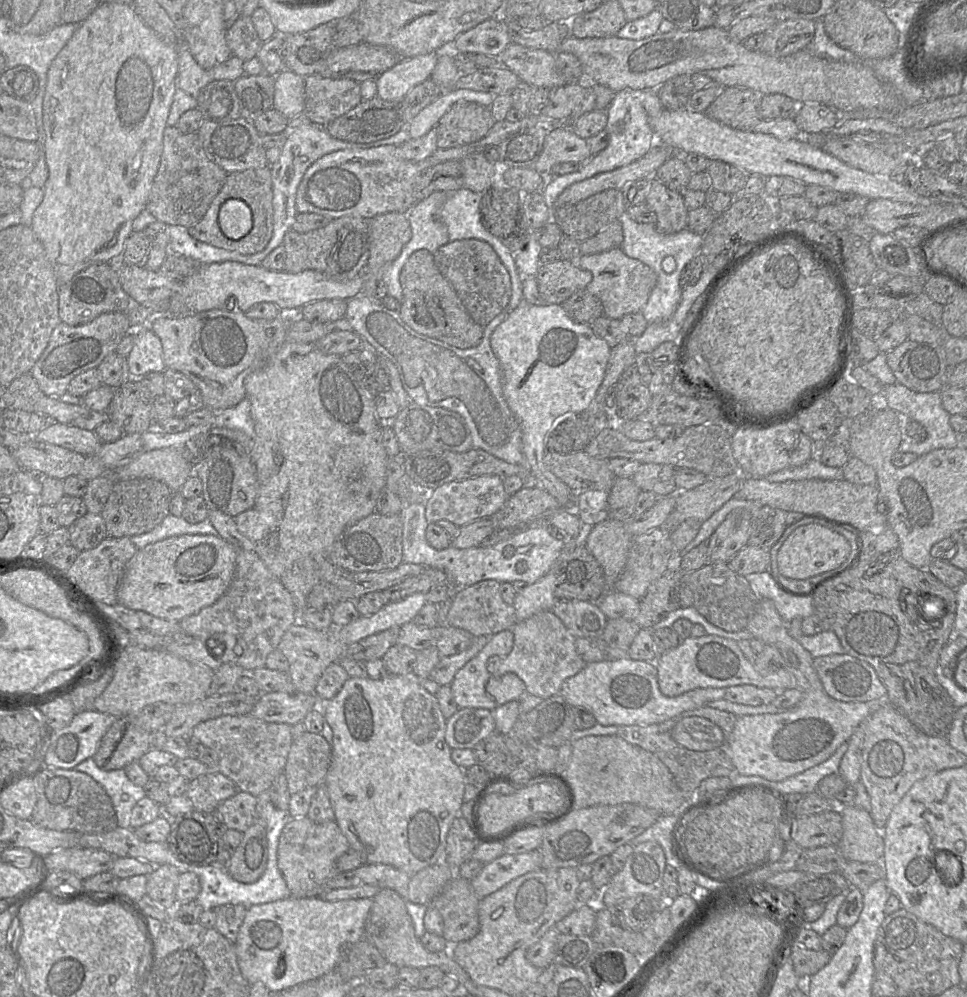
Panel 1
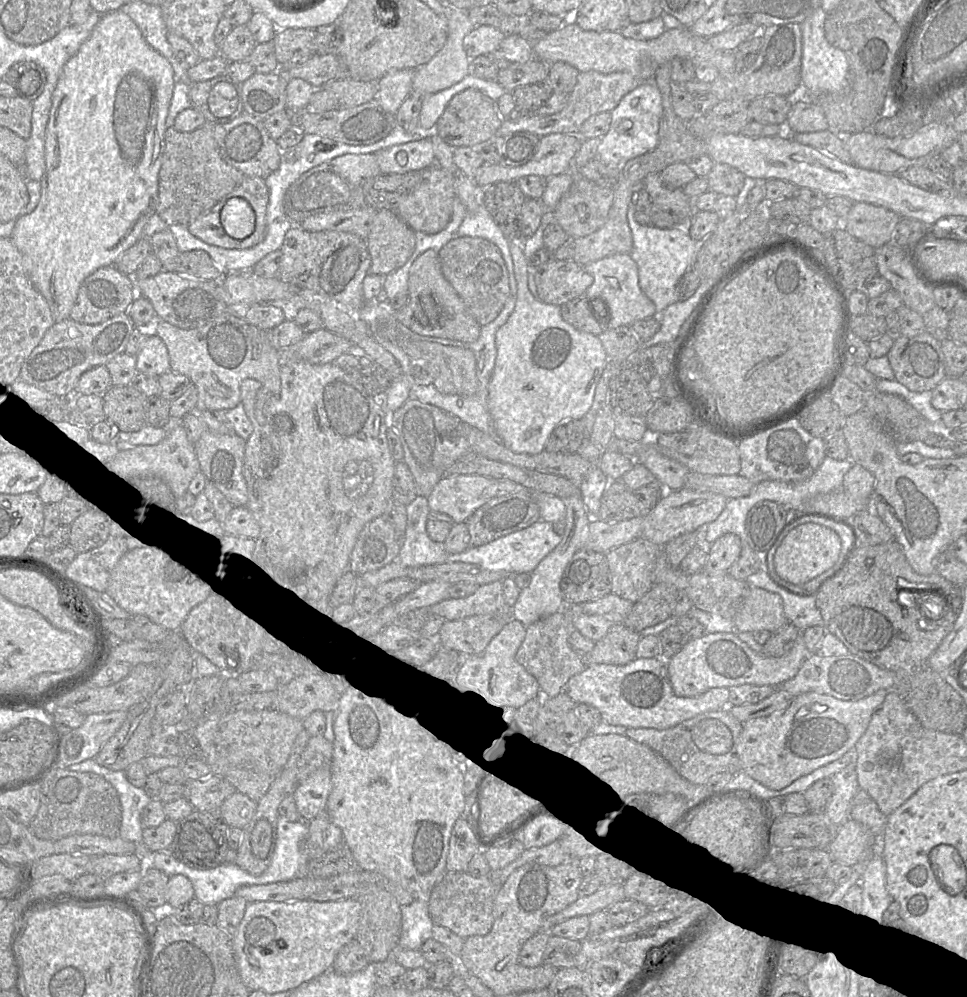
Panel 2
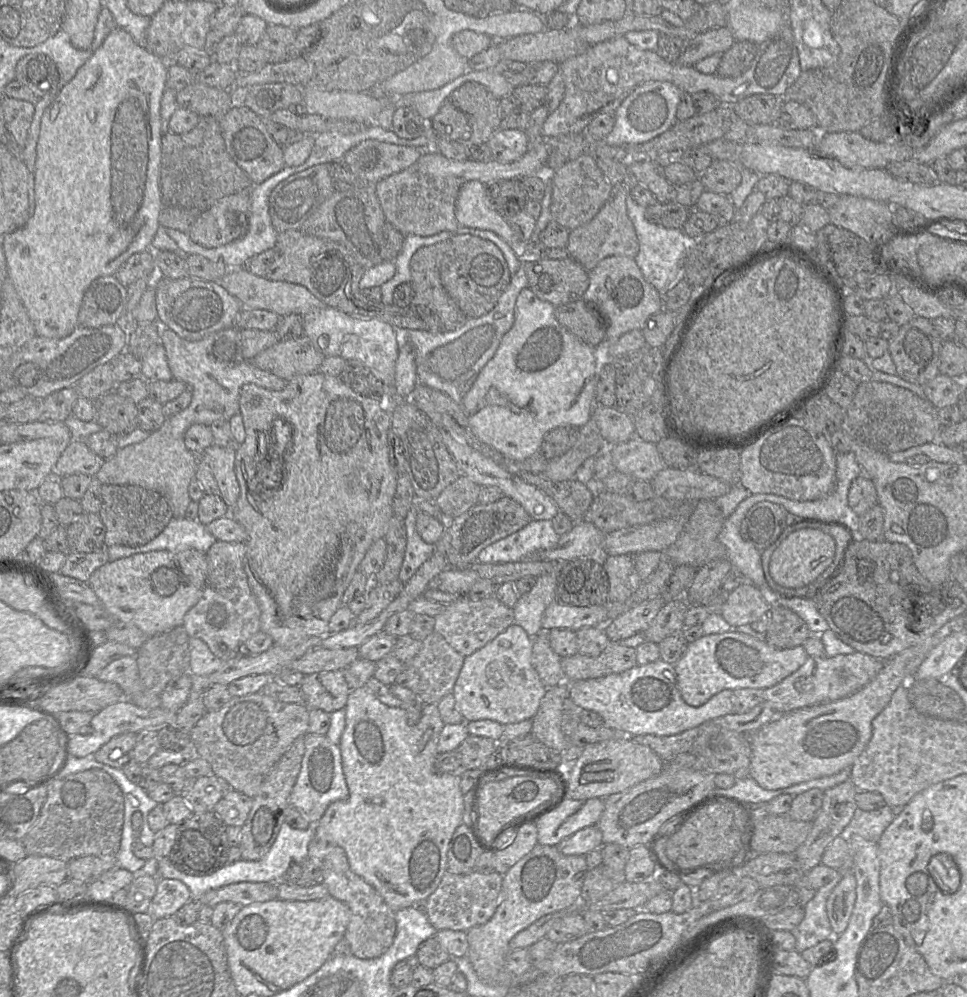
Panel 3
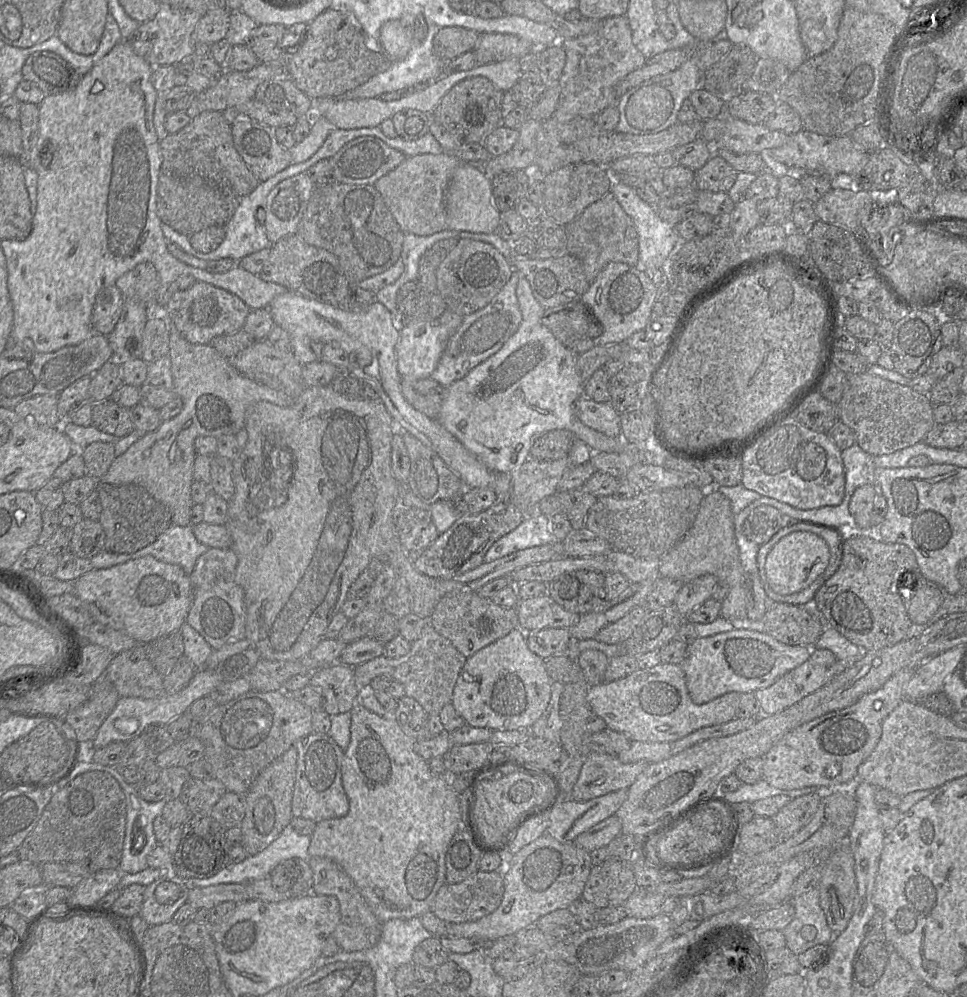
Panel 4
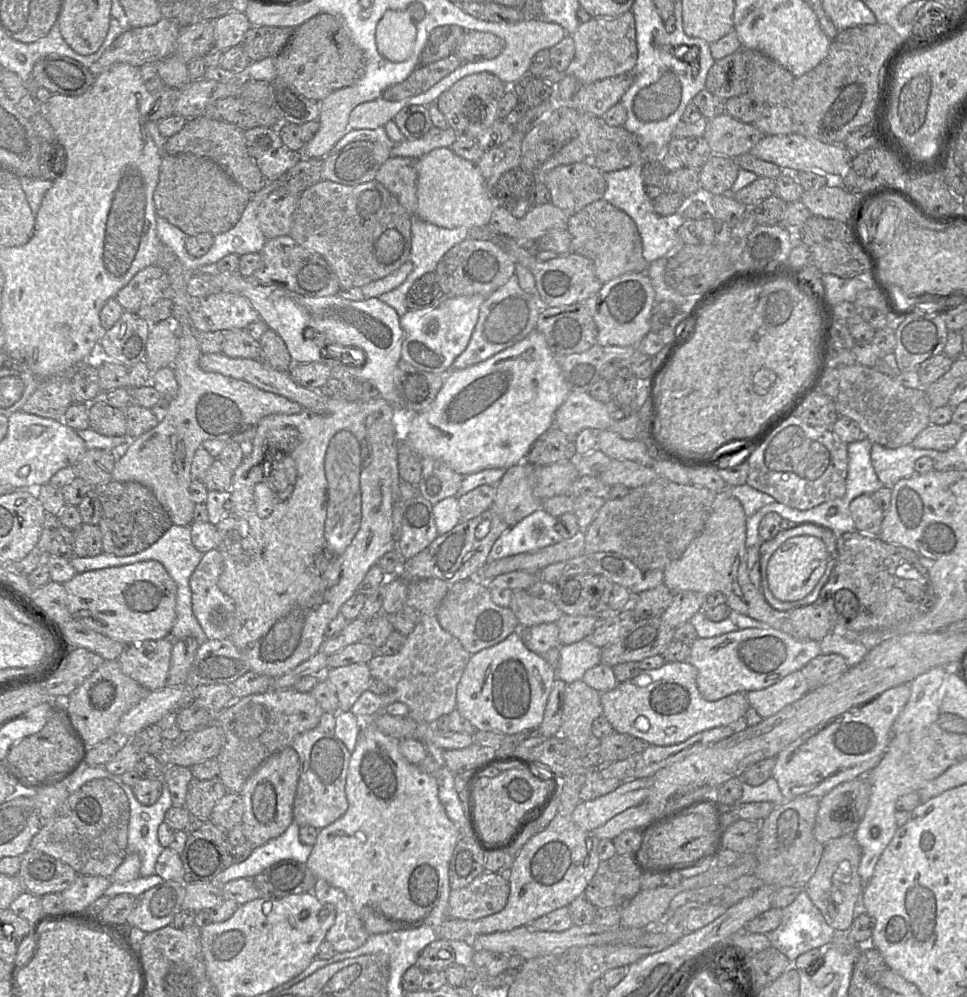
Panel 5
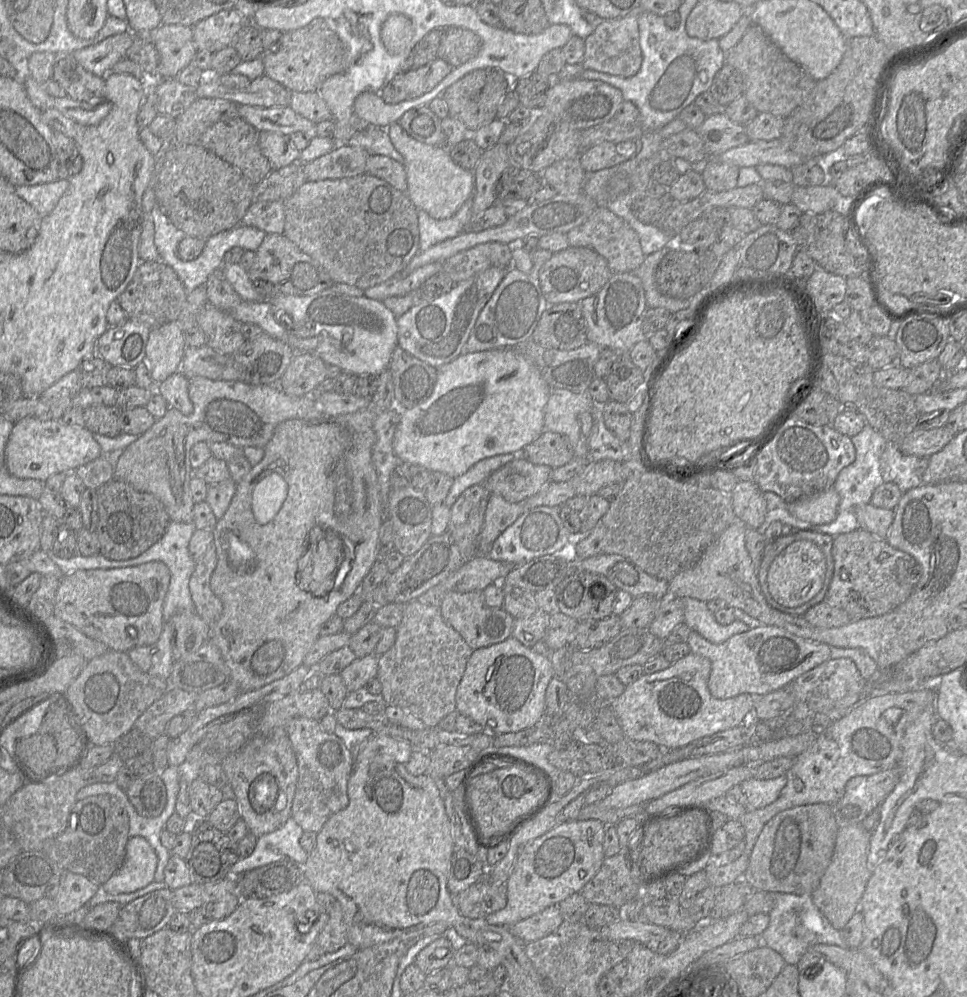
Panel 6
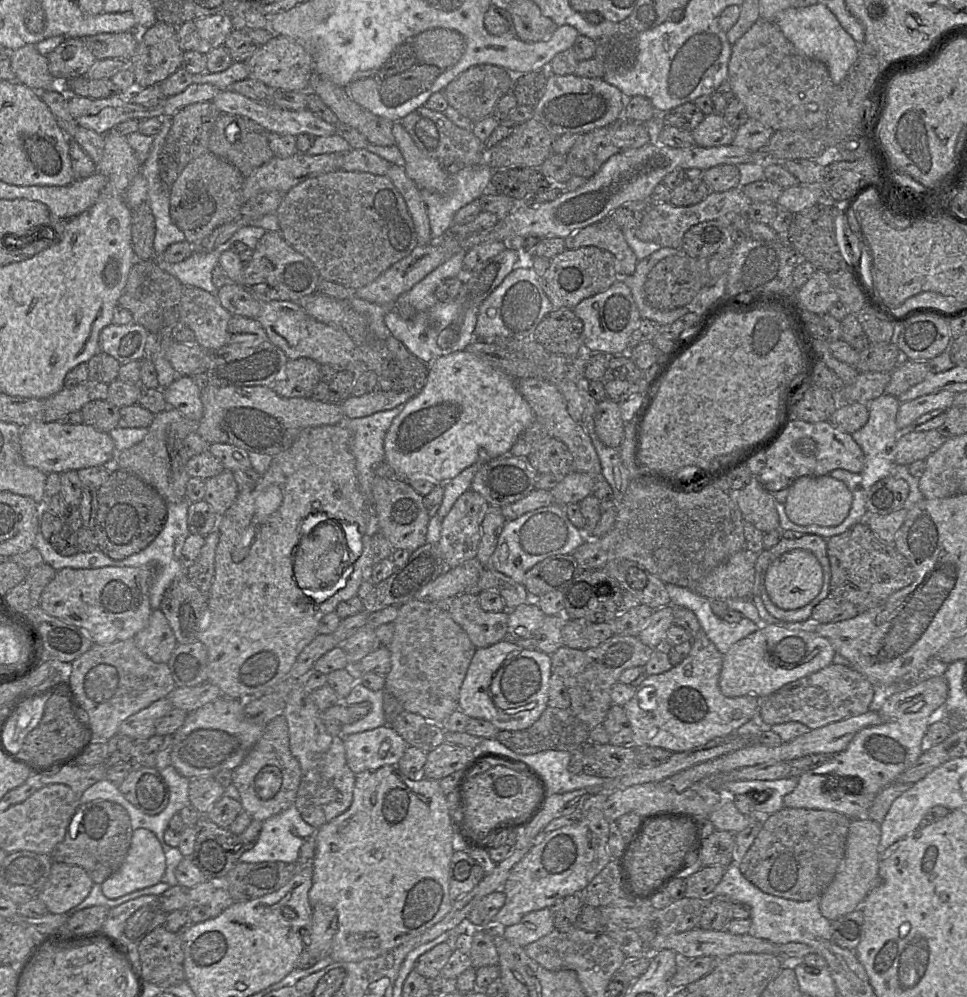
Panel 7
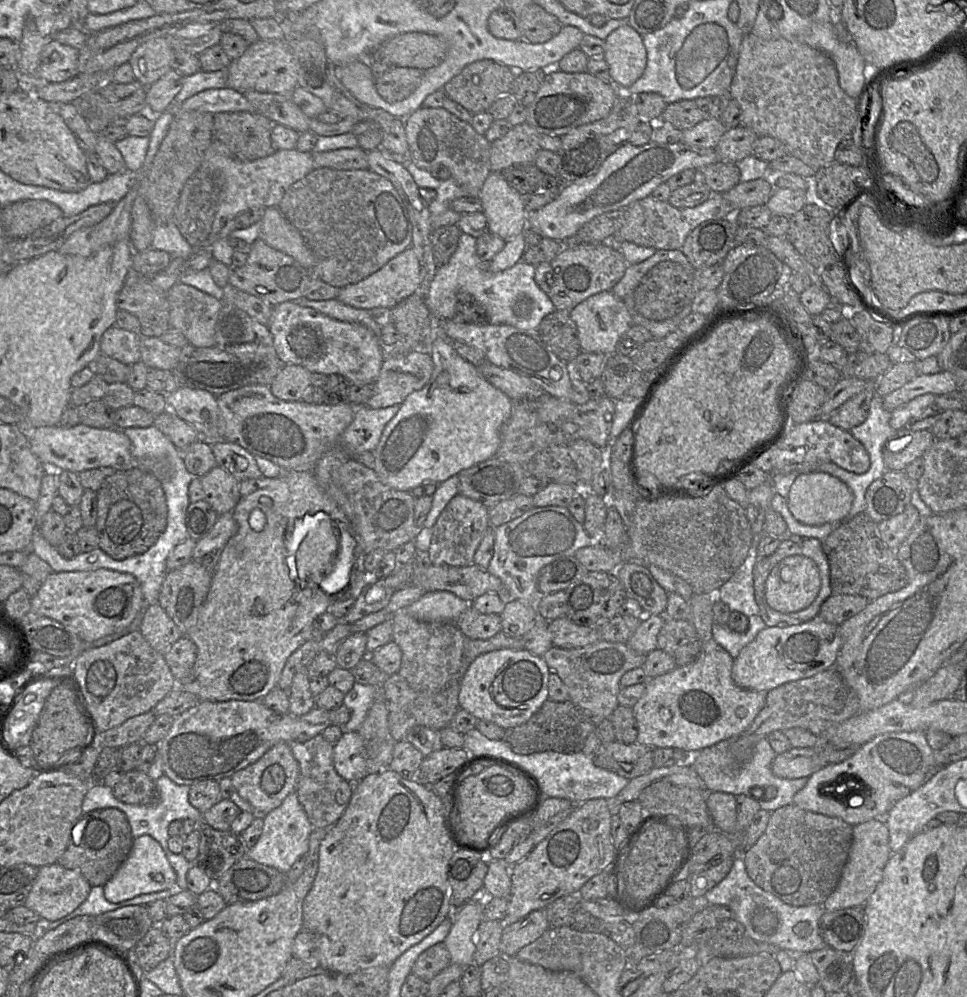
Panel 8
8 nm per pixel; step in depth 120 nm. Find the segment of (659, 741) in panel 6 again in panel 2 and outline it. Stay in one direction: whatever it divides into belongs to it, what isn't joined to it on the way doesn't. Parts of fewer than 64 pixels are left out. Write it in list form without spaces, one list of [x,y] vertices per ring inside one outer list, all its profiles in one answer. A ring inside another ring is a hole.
[[[636,658],[625,665],[594,664],[571,677],[564,691],[576,704],[587,704],[598,709],[603,722],[627,729],[672,728],[699,714],[728,707],[728,688],[713,688],[696,697],[678,697],[668,678],[665,659]]]

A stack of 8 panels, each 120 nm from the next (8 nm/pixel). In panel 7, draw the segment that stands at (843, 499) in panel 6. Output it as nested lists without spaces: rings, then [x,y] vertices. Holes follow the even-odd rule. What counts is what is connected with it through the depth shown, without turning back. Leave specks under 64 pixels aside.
[[[890,394],[881,396],[867,403],[869,418],[866,424],[851,434],[854,441],[860,446],[864,454],[864,468],[859,473],[852,473],[844,469],[836,469],[829,473],[831,477],[842,481],[850,490],[853,501],[849,515],[838,526],[821,527],[821,526],[801,526],[793,523],[786,515],[784,504],[775,501],[775,509],[779,517],[779,530],[794,530],[802,534],[814,534],[829,539],[833,536],[846,532],[854,525],[863,522],[868,516],[866,509],[866,498],[871,487],[881,479],[893,474],[894,463],[894,445],[899,437],[900,431],[896,425],[896,415],[900,407],[897,397]]]

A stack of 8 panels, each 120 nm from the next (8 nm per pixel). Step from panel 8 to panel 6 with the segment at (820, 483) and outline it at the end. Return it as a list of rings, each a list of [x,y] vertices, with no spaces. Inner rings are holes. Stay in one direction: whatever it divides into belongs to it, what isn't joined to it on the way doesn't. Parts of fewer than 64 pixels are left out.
[[[834,488],[801,497],[787,503],[790,513],[813,525],[829,524],[838,515],[840,497]]]

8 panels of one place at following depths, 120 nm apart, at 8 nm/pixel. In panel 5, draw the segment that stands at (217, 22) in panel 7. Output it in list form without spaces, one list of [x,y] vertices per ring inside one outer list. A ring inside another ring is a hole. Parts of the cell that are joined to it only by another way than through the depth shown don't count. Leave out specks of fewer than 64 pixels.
[[[230,11],[213,20],[213,26],[215,47],[224,51],[230,47],[241,45],[251,23],[245,12]]]

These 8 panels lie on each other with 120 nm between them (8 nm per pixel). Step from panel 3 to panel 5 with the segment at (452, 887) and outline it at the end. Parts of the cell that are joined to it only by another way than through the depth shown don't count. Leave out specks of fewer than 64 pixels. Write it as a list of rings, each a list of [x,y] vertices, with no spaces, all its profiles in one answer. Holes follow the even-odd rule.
[[[483,872],[467,886],[451,890],[448,917],[477,920],[500,912],[507,903],[509,883],[504,872]]]

